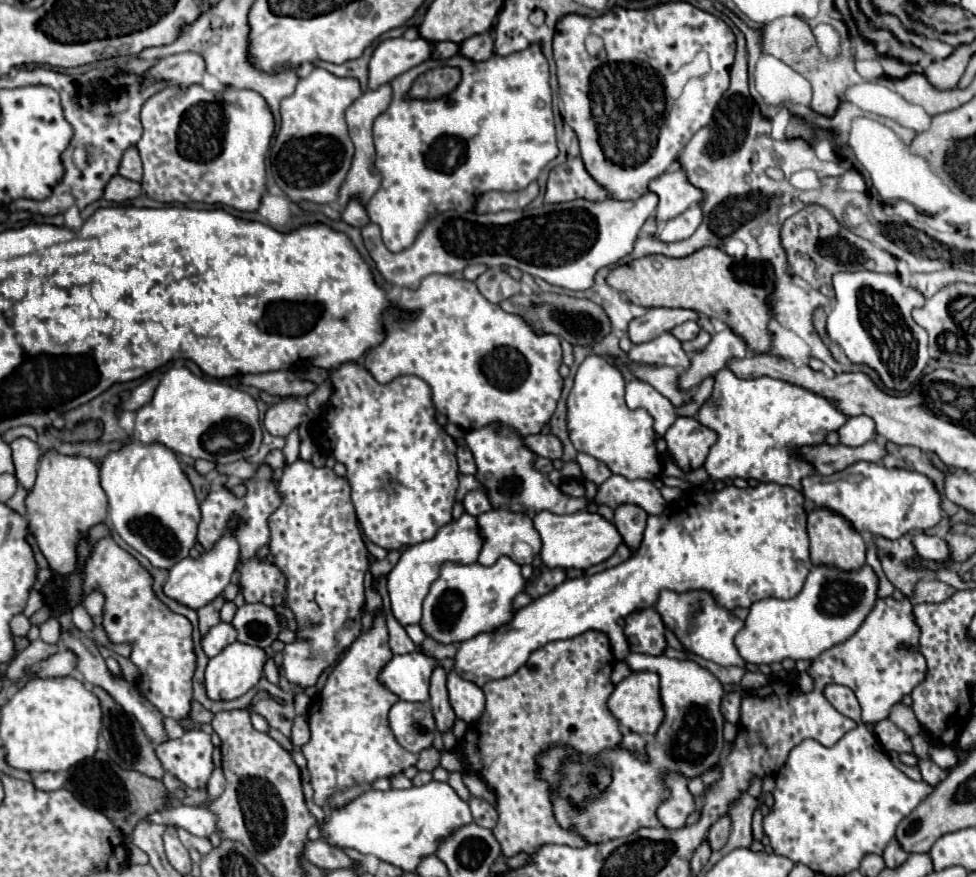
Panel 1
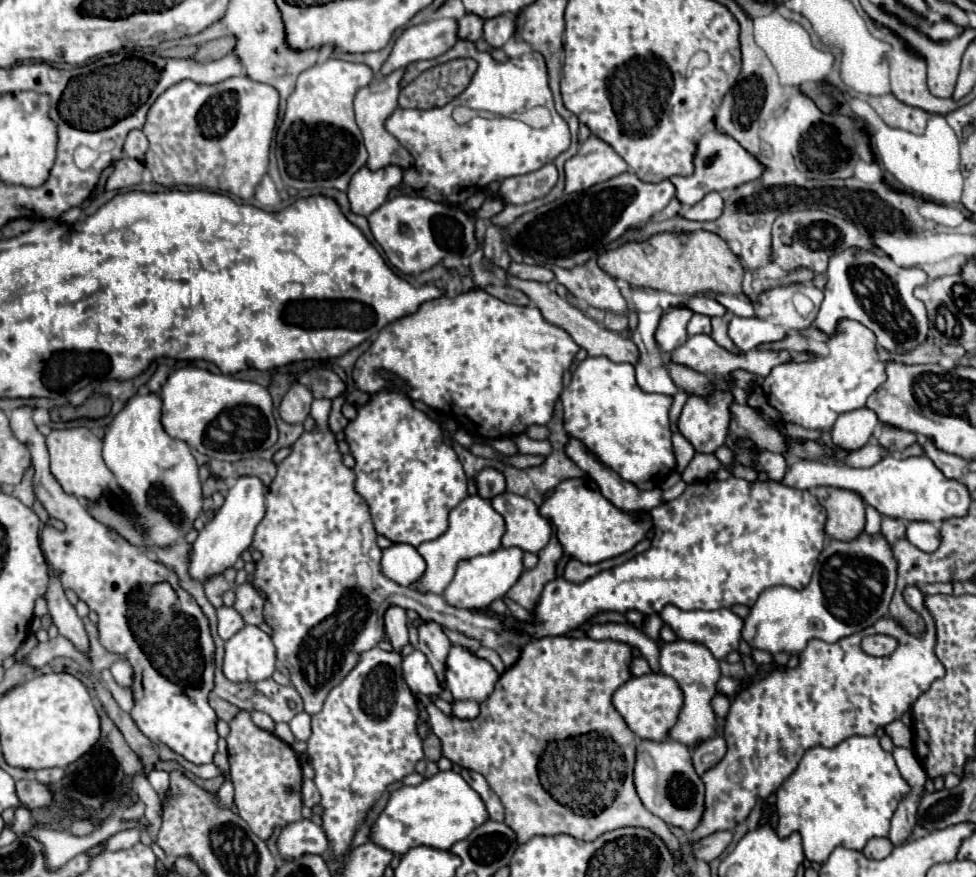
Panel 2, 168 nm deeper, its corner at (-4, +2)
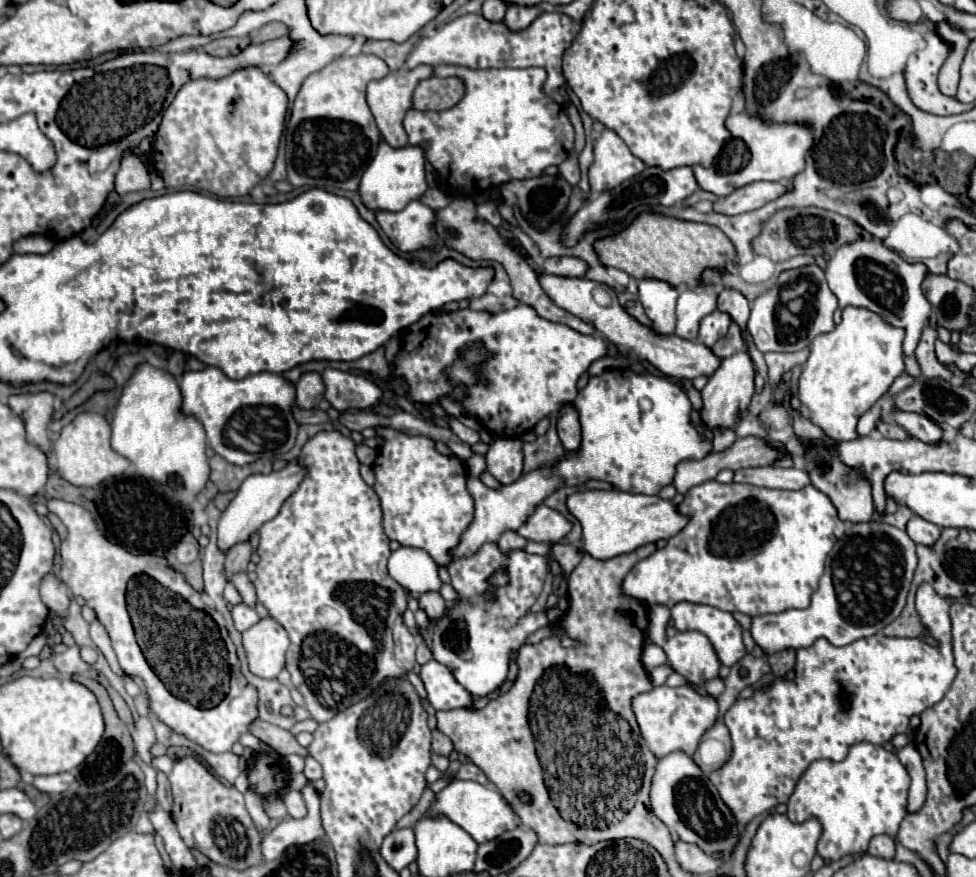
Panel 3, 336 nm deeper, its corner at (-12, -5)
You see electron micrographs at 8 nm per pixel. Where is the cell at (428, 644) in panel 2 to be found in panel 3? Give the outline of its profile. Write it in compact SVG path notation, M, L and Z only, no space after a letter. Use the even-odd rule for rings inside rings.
M423 593L419 597L419 607L427 613L427 617L431 621L441 619L445 615L445 601L439 593Z

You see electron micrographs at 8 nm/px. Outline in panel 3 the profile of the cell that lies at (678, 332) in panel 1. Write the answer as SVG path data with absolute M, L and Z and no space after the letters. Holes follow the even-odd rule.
M713 311L711 315L701 319L699 325L699 341L707 347L713 347L721 337L727 335L727 329L731 325L731 319L727 313L721 311Z

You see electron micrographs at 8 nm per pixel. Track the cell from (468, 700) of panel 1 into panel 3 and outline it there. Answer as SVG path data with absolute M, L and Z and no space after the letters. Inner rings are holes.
M487 543L473 557L455 559L453 563L449 563L447 569L451 575L451 585L463 601L459 601L455 609L447 609L445 617L437 623L429 623L427 631L419 633L431 649L433 657L441 665L449 667L457 683L463 685L469 695L487 697L507 679L509 653L517 651L525 643L529 633L547 625L545 613L529 613L531 605L537 601L543 589L543 581L549 571L547 559L539 555L529 555L525 551L513 551L509 555L503 555L497 543ZM501 565L507 567L511 581L507 587L493 589L497 601L491 603L483 597L483 593L491 589L487 583L489 575Z

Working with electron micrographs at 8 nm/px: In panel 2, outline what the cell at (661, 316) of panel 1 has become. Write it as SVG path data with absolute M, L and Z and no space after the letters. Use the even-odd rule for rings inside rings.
M693 296L681 304L687 304L693 312L699 312L699 314L707 314L707 316L723 316L727 314L727 308L721 306L715 298L709 298L709 296Z

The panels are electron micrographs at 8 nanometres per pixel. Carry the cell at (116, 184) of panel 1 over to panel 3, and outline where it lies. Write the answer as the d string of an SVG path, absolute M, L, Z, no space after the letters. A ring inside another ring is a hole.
M127 153L115 177L115 191L125 195L129 191L141 191L149 187L149 173L135 153Z

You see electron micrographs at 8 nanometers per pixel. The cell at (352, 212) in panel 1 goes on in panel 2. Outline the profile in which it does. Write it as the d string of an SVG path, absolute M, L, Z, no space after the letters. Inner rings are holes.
M363 166L349 182L349 202L351 210L361 216L369 216L381 204L387 202L389 192L393 188L403 186L403 168L399 166L385 166L379 170L369 170Z

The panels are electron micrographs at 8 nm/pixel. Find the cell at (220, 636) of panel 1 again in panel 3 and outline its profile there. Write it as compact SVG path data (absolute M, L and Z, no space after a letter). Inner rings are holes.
M239 603L231 609L231 615L233 615L233 623L235 623L235 629L239 633L247 631L251 625L255 625L259 621L259 615L255 613L255 609L247 607L245 603Z

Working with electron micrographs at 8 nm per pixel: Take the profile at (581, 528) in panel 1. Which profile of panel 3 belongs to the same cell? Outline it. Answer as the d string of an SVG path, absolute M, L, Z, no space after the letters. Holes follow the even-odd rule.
M619 489L579 491L579 493L569 495L565 505L569 513L583 527L583 535L581 535L583 551L599 561L607 561L617 555L631 553L659 539L671 539L687 523L687 517L681 515L671 501L665 501L657 495L655 497L633 495L633 493L619 491Z

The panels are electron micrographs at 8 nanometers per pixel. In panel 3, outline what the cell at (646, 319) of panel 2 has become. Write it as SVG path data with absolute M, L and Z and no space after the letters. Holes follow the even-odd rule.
M643 279L639 283L639 301L651 319L651 329L659 335L671 335L675 331L675 301L679 291L663 281Z

